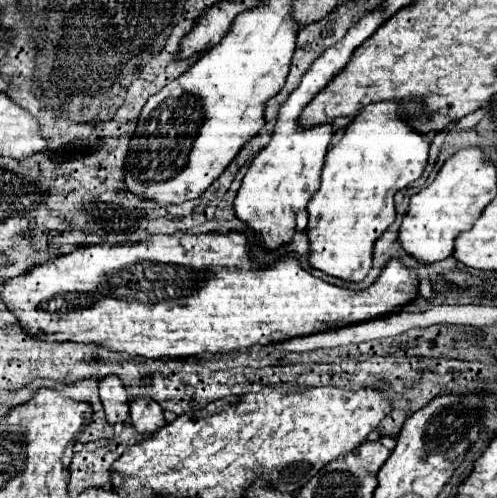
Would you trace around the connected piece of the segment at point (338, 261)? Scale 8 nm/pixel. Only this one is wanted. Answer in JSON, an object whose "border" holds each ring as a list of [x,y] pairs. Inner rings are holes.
{"border":[[[392,101],[374,103],[370,107],[364,107],[360,115],[350,123],[350,127],[334,139],[326,155],[320,189],[310,199],[308,209],[306,209],[308,211],[306,233],[310,241],[310,255],[308,255],[310,265],[342,281],[360,283],[368,275],[372,267],[374,243],[396,219],[394,195],[400,189],[412,185],[422,175],[428,163],[428,149],[430,149],[432,135],[414,133],[400,119],[396,111],[398,111],[398,105]]]}

